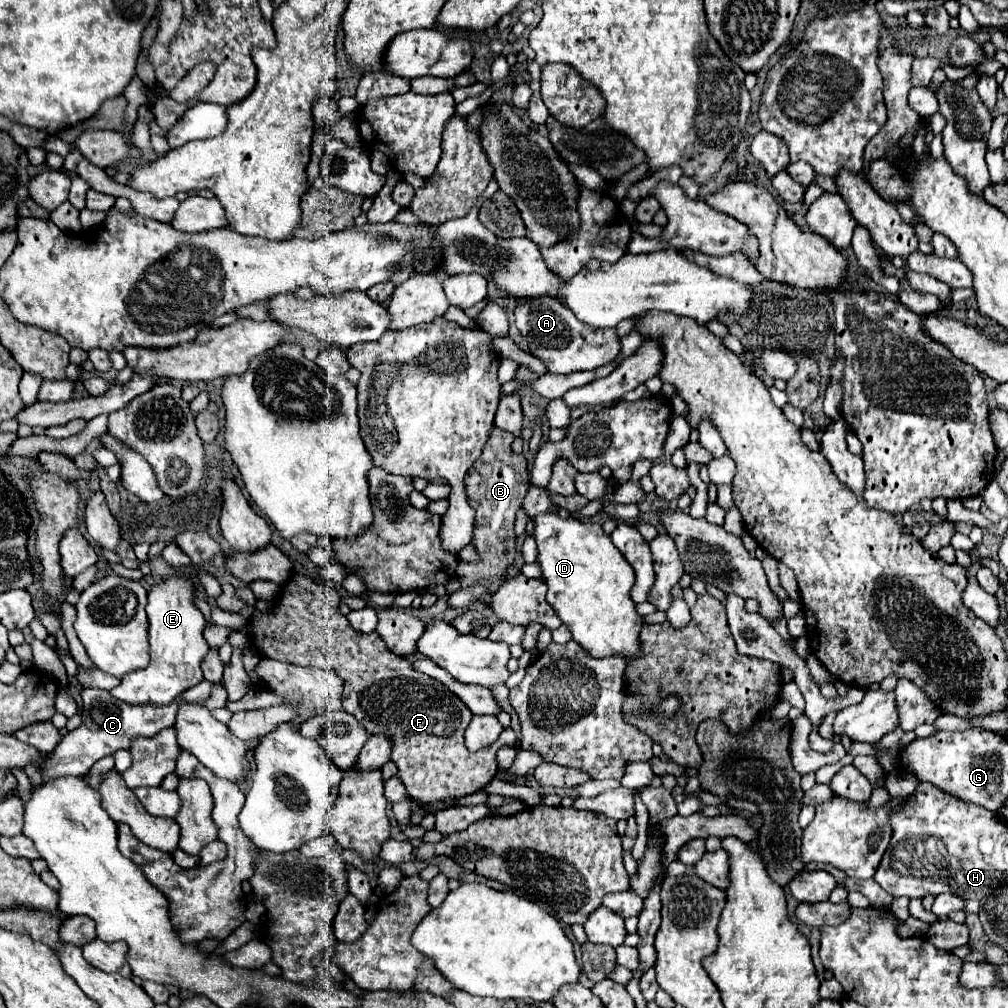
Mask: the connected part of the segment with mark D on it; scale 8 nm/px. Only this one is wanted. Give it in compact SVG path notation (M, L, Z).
M553 512L535 516L535 542L537 542L537 562L543 568L543 580L547 582L547 600L569 626L573 640L591 656L591 658L607 658L607 656L623 656L627 662L641 658L641 630L645 628L643 616L635 610L635 602L631 600L631 588L635 582L633 568L623 558L623 554L613 546L611 538L603 532L599 522L577 520L577 518L561 518Z

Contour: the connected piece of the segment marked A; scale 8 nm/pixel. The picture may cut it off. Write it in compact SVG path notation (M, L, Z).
M537 298L515 308L517 328L529 344L529 352L545 362L549 374L571 374L581 370L595 370L609 364L619 352L619 338L613 330L597 330L579 322L569 308L551 298Z

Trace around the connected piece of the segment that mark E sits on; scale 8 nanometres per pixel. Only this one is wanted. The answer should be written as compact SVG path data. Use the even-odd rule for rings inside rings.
M173 576L153 586L145 610L149 618L151 664L121 678L121 684L113 688L111 694L127 704L171 704L177 694L203 680L201 662L209 652L209 644L203 638L207 622L199 608L193 604L191 580L181 576Z

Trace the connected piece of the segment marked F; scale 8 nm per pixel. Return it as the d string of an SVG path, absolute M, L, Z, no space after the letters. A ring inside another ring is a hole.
M293 574L291 580L283 586L281 596L277 598L277 608L273 612L257 612L249 622L251 644L261 652L261 656L275 658L281 662L293 662L299 666L317 666L323 670L335 670L343 678L343 708L353 714L371 734L383 734L391 742L391 760L397 764L397 778L405 784L407 794L419 804L429 804L447 798L461 798L473 792L479 792L493 776L499 772L497 751L505 746L514 746L517 736L511 727L505 728L499 738L490 746L477 752L469 752L465 746L465 728L469 726L471 712L469 708L441 682L425 674L417 674L413 664L401 656L395 656L383 642L377 632L361 634L353 630L343 614L339 614L339 592L331 584L317 584L311 578Z

